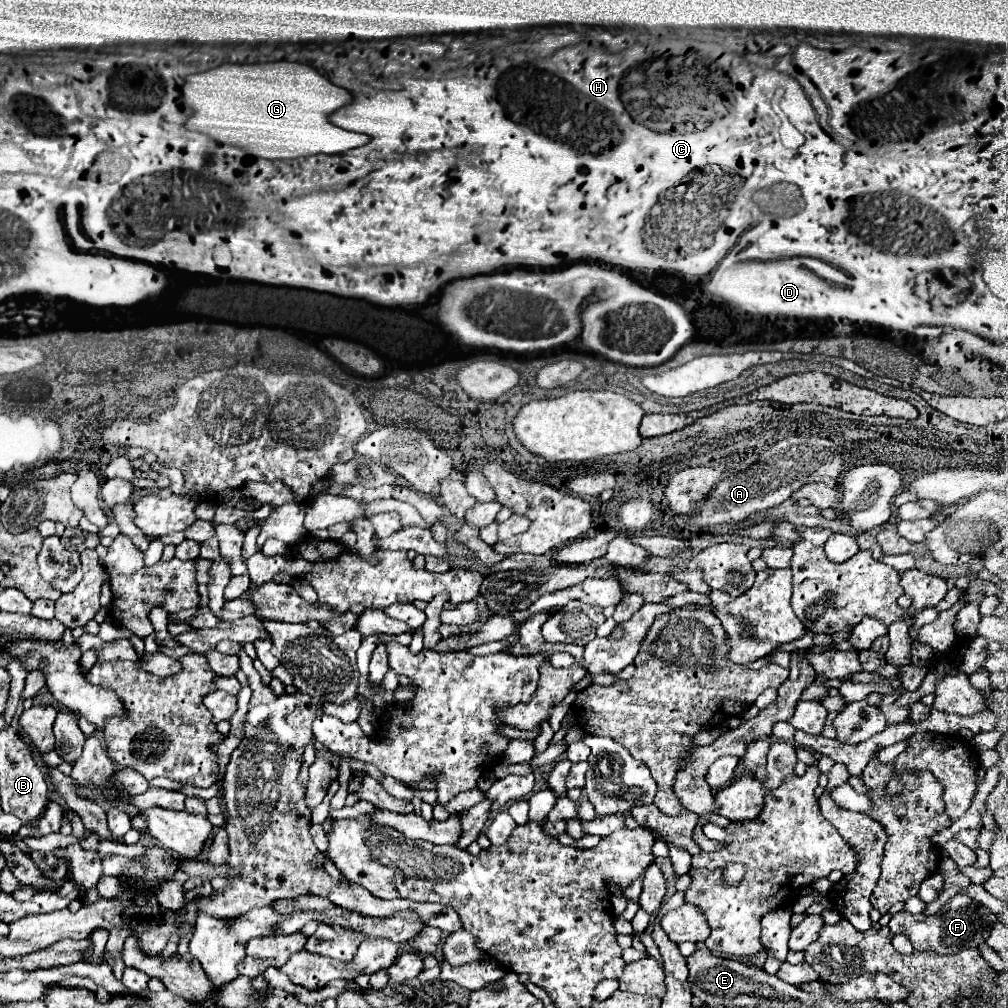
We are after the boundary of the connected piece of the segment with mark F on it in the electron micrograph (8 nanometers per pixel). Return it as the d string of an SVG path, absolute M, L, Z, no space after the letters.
M956 894L948 904L944 904L934 914L932 920L930 920L930 916L924 916L924 914L898 912L892 916L888 926L890 926L892 934L904 932L916 950L934 950L938 954L956 954L962 948L974 948L974 946L984 944L996 922L998 922L998 918L992 910L988 910L986 906L968 898L966 894Z

